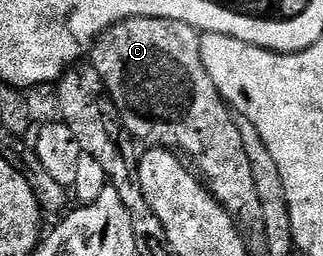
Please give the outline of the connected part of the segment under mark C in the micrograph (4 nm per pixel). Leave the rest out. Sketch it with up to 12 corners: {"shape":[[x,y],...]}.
{"shape":[[129,18],[89,58],[136,143],[178,152],[264,232],[200,31]]}

